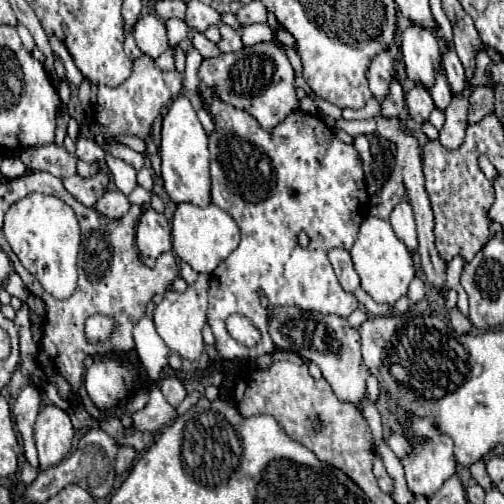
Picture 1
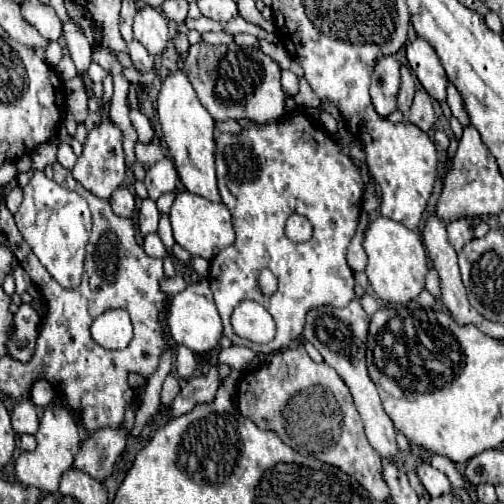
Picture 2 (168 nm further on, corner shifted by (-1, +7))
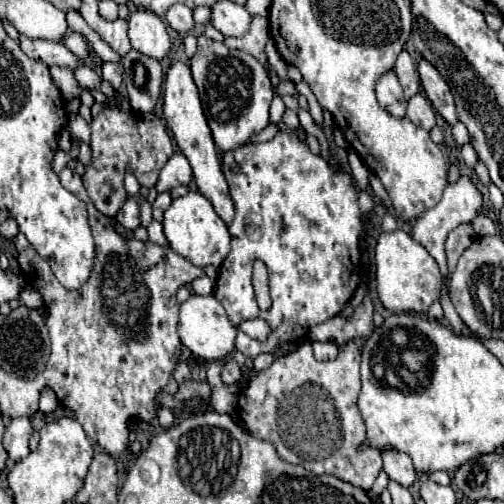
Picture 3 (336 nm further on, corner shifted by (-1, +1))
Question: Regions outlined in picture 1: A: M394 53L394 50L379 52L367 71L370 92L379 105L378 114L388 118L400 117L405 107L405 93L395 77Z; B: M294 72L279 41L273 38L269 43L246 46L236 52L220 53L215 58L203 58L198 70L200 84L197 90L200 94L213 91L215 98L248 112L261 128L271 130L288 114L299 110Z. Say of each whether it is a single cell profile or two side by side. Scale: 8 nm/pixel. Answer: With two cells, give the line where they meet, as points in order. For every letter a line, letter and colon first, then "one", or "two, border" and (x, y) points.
A: two, border (395, 79), (388, 87), (388, 91), (380, 105)
B: one

